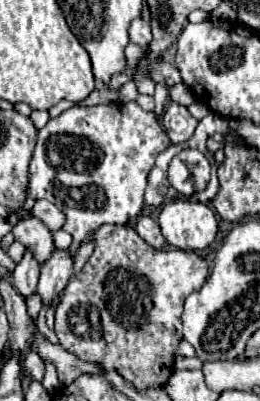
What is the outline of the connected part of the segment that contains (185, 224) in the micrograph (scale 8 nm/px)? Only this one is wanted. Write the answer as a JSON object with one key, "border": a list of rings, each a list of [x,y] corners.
{"border":[[[174,199],[166,203],[158,217],[164,239],[178,249],[200,251],[208,247],[218,233],[216,213],[200,203],[188,199]]]}

